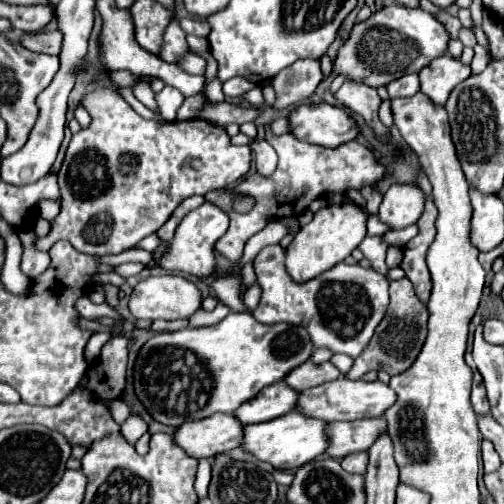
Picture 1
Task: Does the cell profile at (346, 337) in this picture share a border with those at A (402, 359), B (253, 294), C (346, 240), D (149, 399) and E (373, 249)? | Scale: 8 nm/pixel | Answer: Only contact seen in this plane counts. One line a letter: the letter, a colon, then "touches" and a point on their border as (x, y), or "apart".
A: touches (379, 322)
B: touches (261, 294)
C: touches (310, 279)
D: touches (286, 322)
E: touches (378, 271)

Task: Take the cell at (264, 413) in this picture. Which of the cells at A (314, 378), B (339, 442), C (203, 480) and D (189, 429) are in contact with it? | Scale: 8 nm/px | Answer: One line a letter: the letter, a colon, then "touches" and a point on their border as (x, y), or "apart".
A: touches (290, 386)
B: apart
C: apart
D: touches (238, 418)

